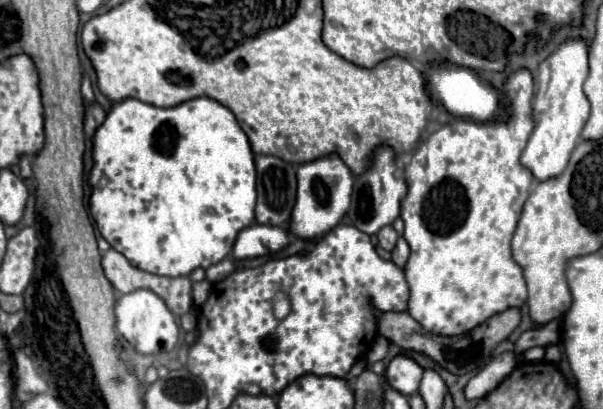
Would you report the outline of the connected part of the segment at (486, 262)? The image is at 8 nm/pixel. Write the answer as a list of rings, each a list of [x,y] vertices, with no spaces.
[[[518,71],[508,77],[506,95],[510,101],[510,119],[492,123],[456,121],[444,125],[430,137],[426,137],[410,163],[404,169],[408,193],[402,199],[400,217],[404,221],[404,239],[410,245],[410,257],[404,267],[404,275],[410,287],[408,313],[440,335],[462,335],[484,323],[496,313],[510,307],[522,307],[526,303],[526,283],[522,269],[512,261],[510,239],[522,215],[522,207],[528,199],[528,187],[534,177],[520,165],[522,149],[532,133],[532,109],[534,83],[530,71]]]

